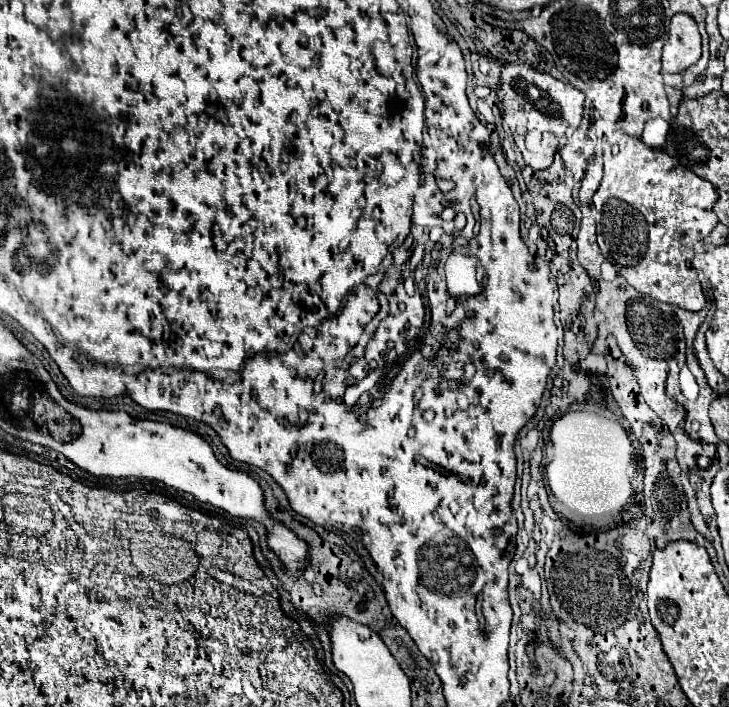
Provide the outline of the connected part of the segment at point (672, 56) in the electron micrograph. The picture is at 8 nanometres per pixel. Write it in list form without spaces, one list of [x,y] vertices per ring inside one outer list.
[[[676,13],[670,23],[670,37],[662,53],[664,73],[682,73],[700,59],[700,33],[688,13]]]

